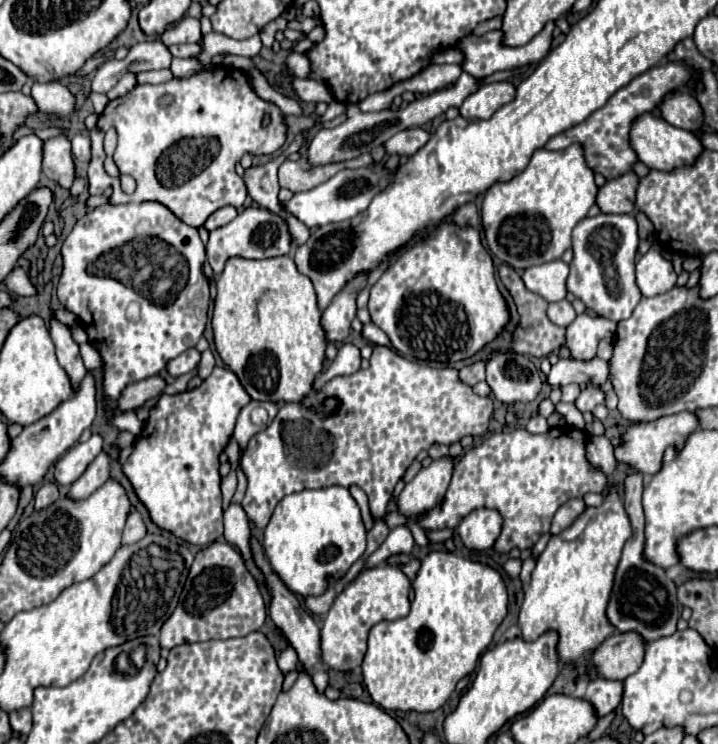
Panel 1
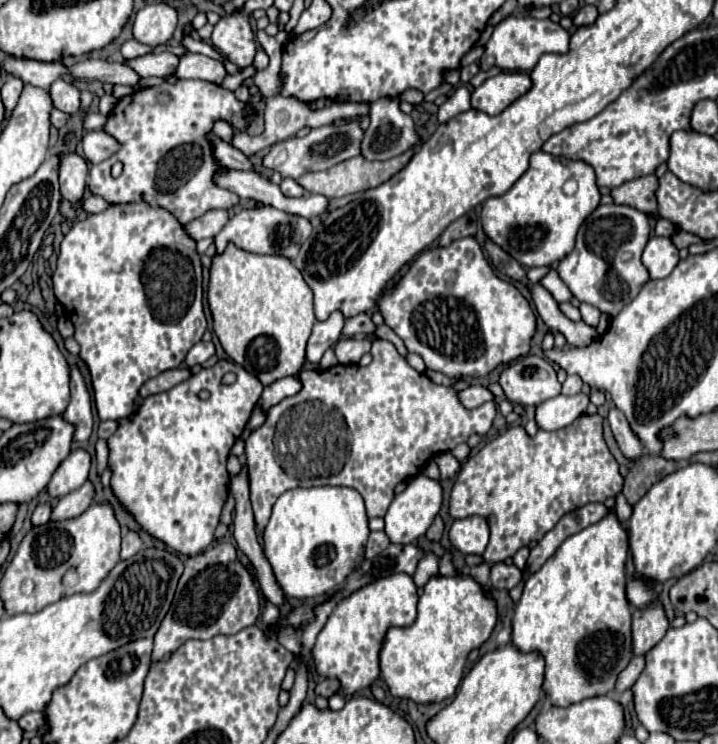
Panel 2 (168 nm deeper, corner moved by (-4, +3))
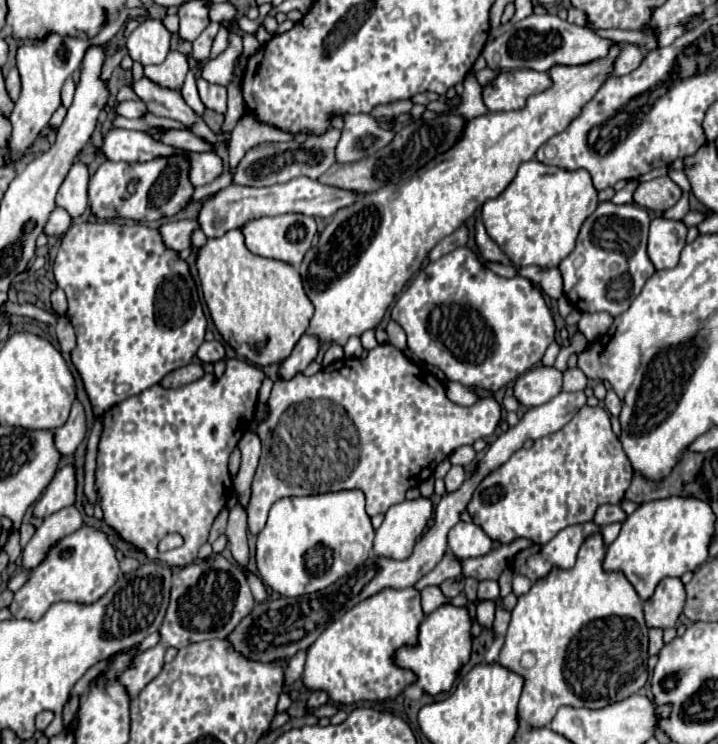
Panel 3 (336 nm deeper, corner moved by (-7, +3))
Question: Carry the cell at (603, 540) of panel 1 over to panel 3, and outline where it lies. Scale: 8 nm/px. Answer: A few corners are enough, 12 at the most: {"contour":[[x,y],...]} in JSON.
{"contour":[[572,569],[518,597],[498,663],[518,717],[600,709],[646,683],[642,601],[604,571]]}

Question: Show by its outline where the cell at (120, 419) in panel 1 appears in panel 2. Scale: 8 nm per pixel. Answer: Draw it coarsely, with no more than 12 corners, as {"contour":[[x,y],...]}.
{"contour":[[109,205],[63,237],[53,291],[101,421],[207,329],[195,241]]}

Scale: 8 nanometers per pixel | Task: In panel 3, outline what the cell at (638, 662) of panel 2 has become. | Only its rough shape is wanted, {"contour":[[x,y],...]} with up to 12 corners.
{"contour":[[662,629],[650,631],[648,655],[658,655],[662,649]]}

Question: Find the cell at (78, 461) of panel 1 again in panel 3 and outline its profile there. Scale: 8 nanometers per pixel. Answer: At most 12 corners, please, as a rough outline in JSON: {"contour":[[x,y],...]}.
{"contour":[[76,467],[58,469],[38,499],[34,515],[48,515],[76,501]]}

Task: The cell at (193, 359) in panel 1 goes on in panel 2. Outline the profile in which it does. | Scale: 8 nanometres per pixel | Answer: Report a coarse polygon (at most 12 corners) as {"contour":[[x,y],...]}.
{"contour":[[199,341],[187,353],[189,367],[215,355],[213,343]]}

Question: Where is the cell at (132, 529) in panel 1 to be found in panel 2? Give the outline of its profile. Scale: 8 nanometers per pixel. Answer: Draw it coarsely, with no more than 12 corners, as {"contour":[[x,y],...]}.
{"contour":[[133,531],[123,537],[121,559],[141,551],[139,535]]}

